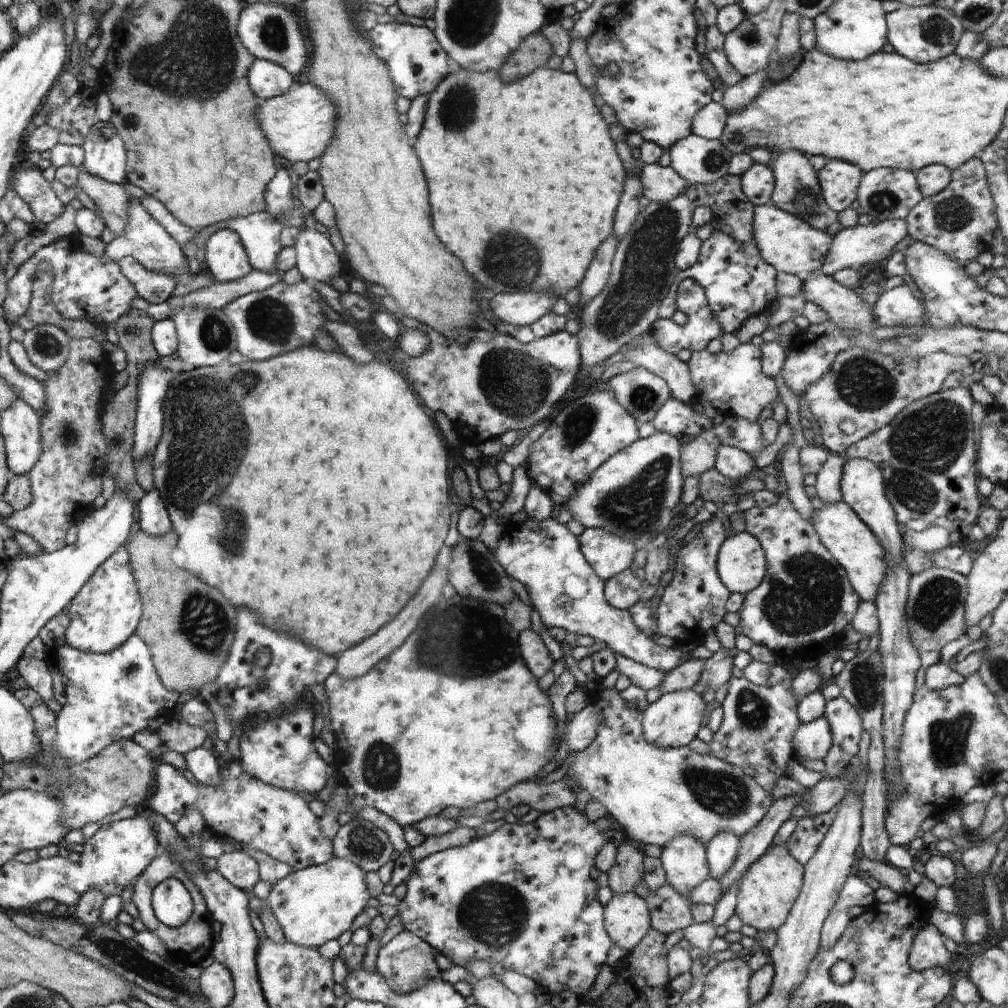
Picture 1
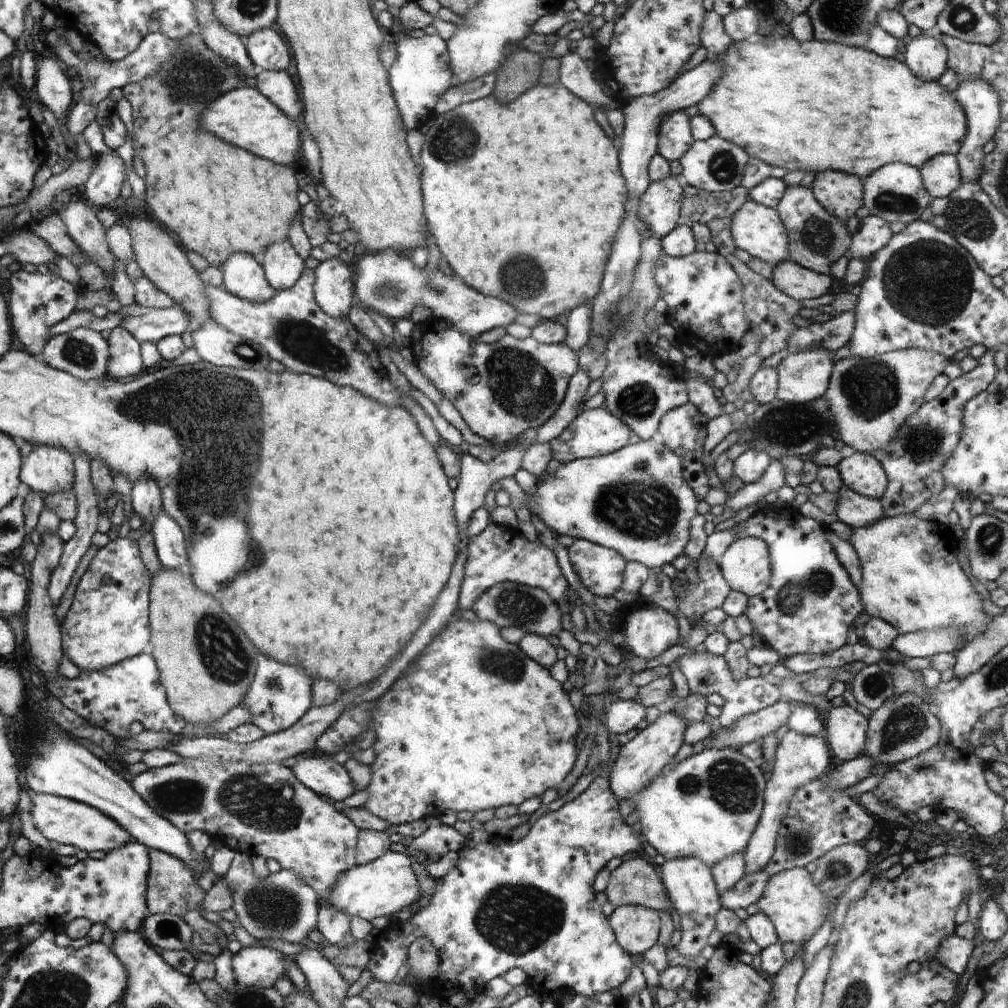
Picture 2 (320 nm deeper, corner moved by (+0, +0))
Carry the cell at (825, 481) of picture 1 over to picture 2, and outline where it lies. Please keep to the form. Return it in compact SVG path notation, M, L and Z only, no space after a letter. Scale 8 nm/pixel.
M846 485L838 492L836 515L838 521L849 527L867 527L884 516L883 506L878 499L861 495Z

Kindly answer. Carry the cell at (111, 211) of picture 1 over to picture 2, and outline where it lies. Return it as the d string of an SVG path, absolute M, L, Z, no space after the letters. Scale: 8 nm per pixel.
M122 216L122 222L133 238L136 262L142 269L143 276L153 281L162 292L173 297L173 300L185 310L189 316L188 331L193 333L209 320L214 321L209 312L208 297L205 293L206 284L202 282L199 273L190 265L186 254L174 243L174 240L150 220Z

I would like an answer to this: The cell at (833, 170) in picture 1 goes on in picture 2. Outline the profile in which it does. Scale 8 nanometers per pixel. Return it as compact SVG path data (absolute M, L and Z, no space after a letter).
M840 171L817 172L811 189L826 212L845 223L863 206L863 180L856 175Z

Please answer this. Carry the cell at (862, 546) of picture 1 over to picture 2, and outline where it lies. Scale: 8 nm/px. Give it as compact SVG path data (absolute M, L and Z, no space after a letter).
M914 513L897 517L883 516L867 527L853 527L851 545L856 549L863 577L859 598L865 612L889 622L899 633L930 629L953 629L961 635L964 648L977 636L983 635L994 618L984 612L982 596L962 570L957 560L956 540L949 529L932 521L918 519Z

